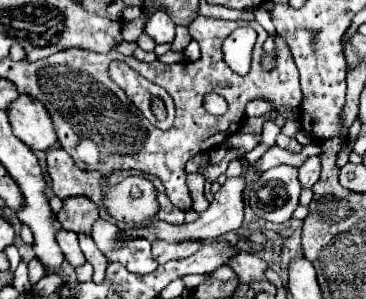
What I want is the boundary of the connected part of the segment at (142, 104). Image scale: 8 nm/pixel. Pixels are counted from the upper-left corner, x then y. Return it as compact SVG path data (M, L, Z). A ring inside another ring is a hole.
M113 61L109 66L109 74L112 80L117 83L126 96L138 106L138 110L148 118L151 124L161 130L168 130L174 123L174 102L168 96L166 98L166 90L162 90L160 86L148 82L146 78L142 78L138 72L134 72L126 63ZM160 98L166 106L166 118L160 122L154 112L152 112L152 100Z

